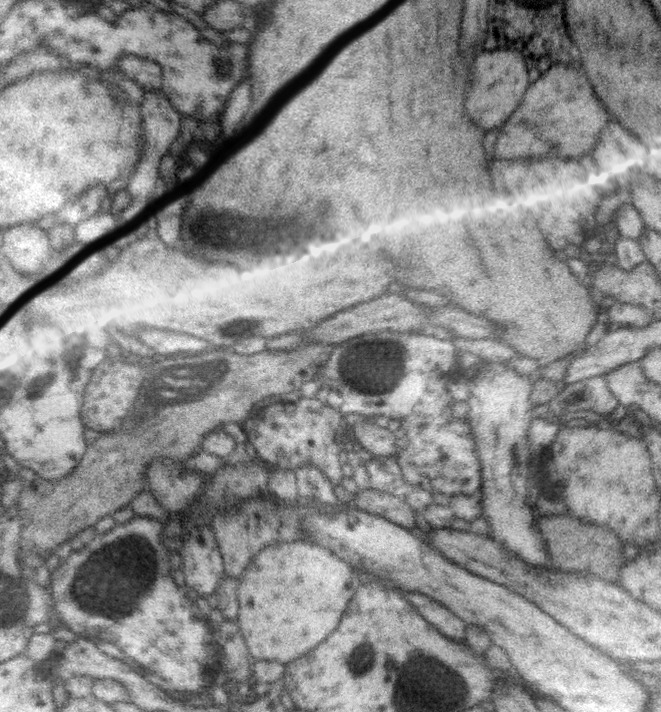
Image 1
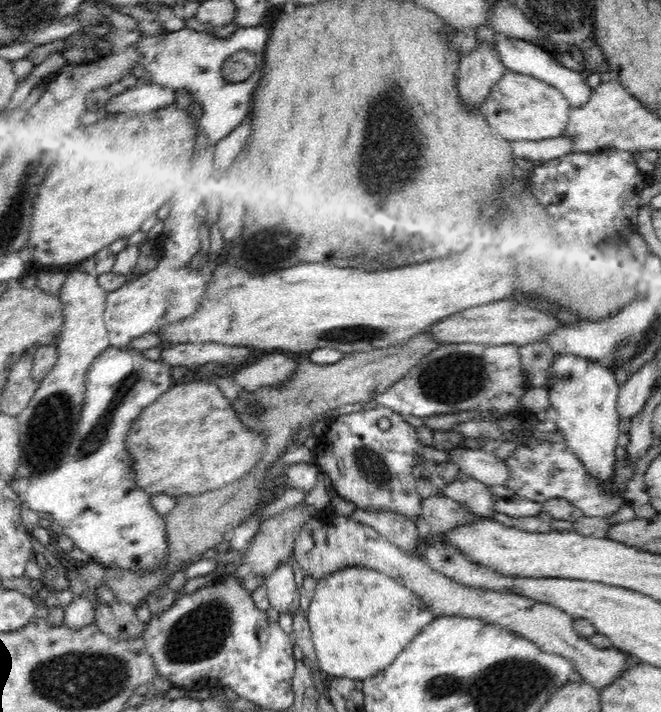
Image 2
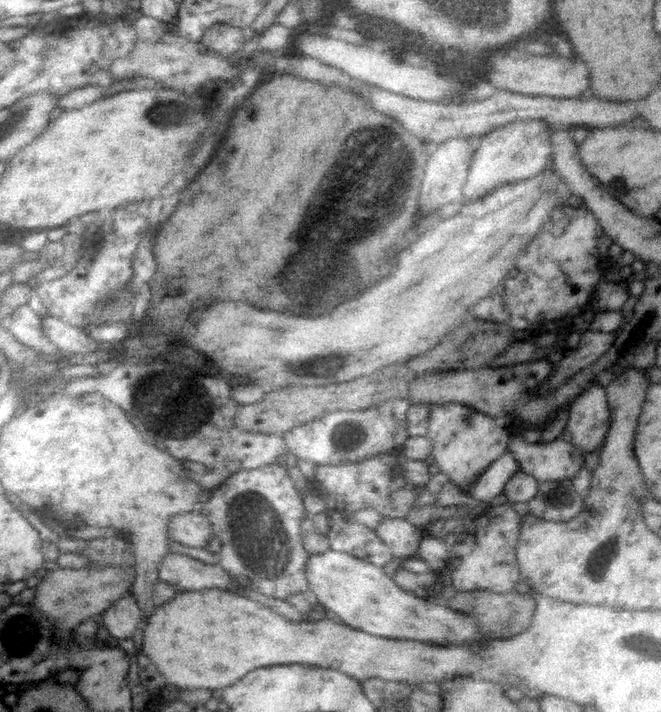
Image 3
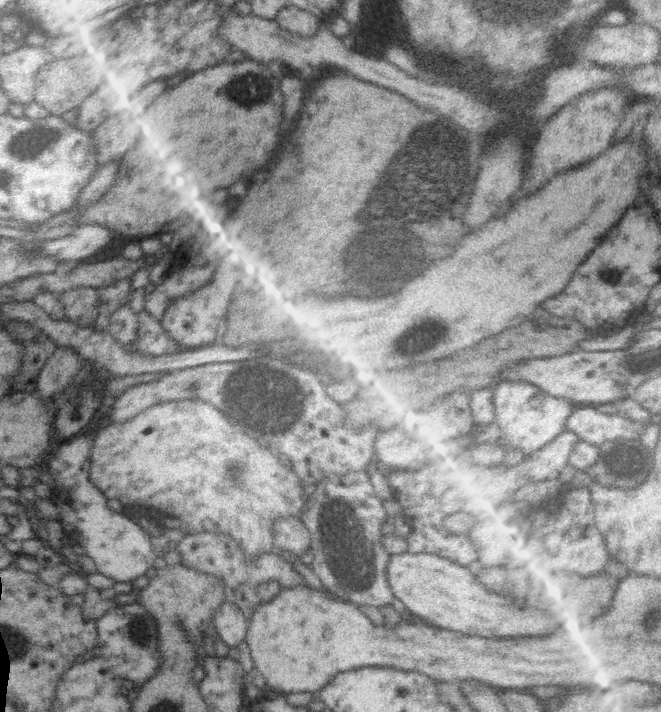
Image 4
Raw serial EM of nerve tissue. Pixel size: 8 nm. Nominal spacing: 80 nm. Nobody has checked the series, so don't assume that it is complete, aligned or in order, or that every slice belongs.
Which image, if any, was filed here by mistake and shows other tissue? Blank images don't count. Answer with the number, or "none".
none

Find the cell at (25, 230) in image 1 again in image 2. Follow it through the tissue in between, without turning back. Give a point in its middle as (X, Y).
(47, 424)

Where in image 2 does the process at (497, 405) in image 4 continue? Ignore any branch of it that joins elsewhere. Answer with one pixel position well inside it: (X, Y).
(584, 394)

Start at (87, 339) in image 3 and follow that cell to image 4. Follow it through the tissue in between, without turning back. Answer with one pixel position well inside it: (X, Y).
(151, 338)

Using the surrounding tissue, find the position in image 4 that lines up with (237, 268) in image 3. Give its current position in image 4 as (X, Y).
(305, 251)

